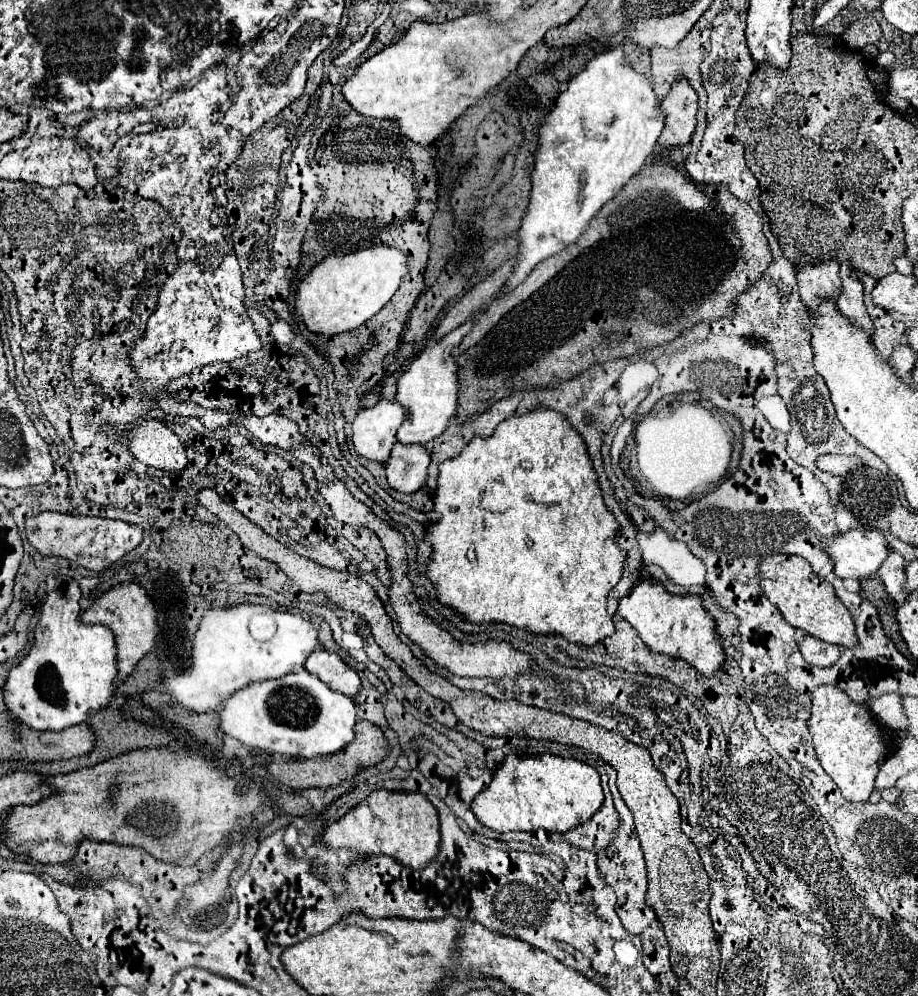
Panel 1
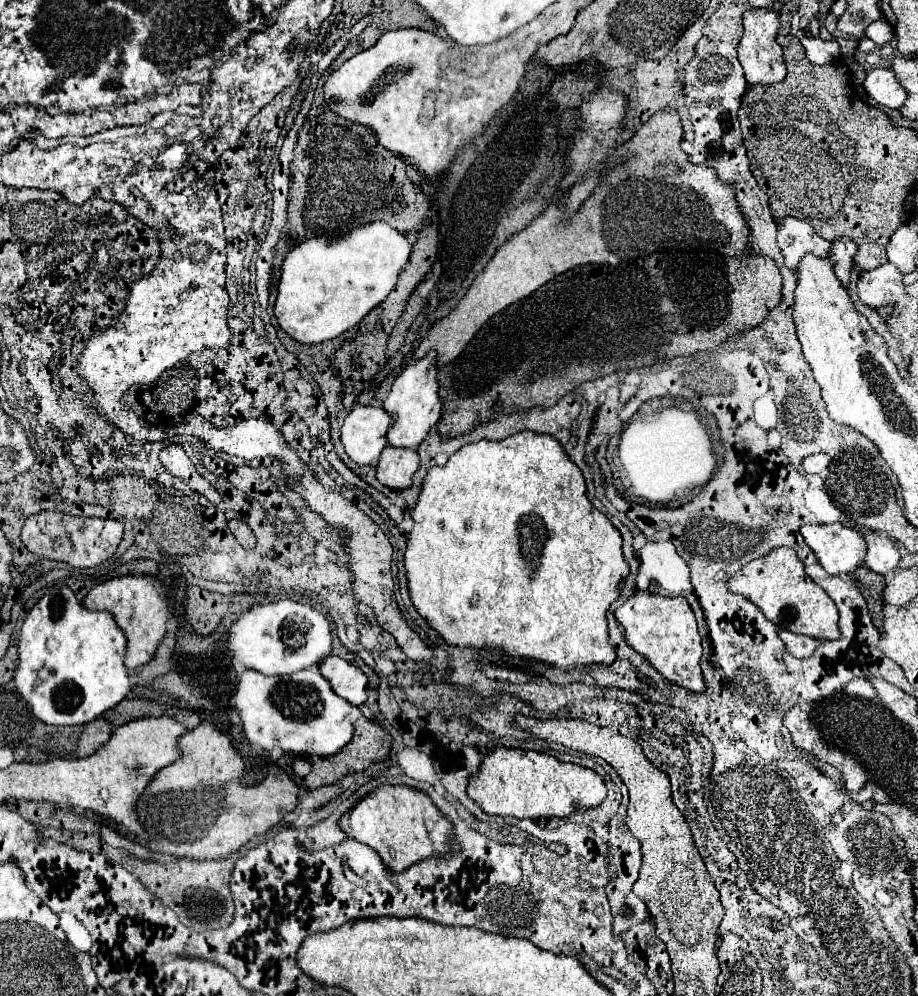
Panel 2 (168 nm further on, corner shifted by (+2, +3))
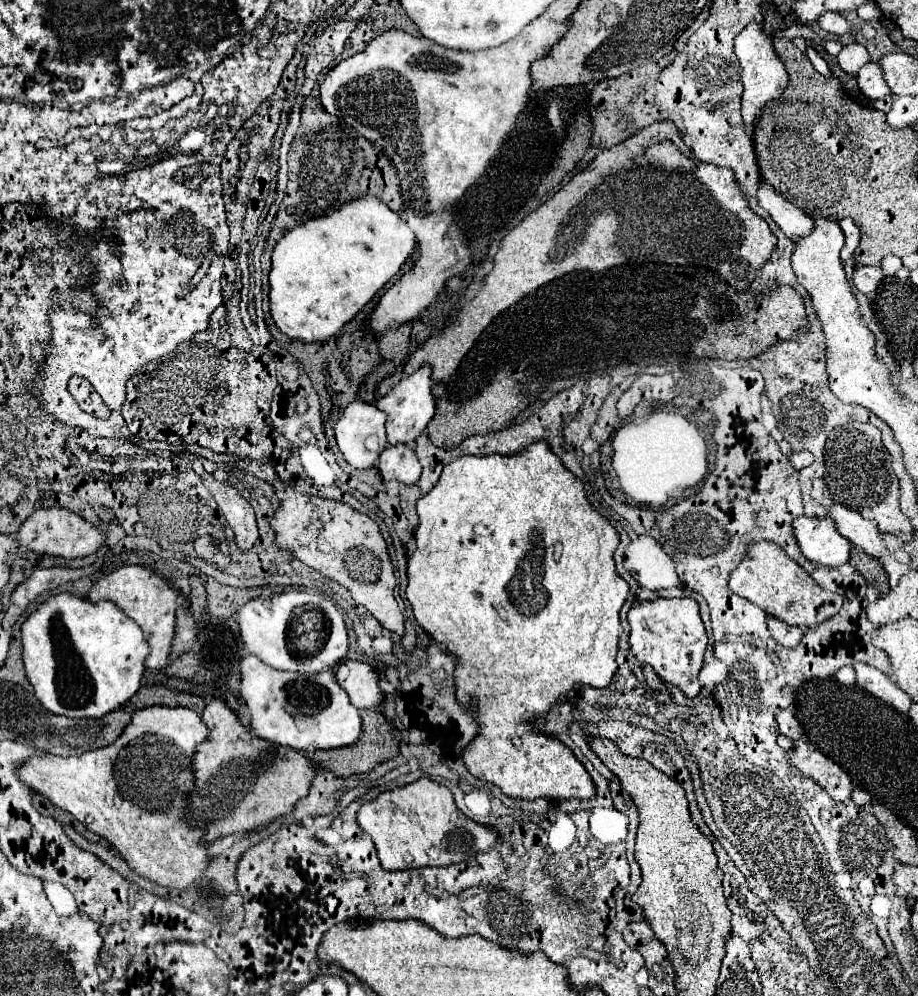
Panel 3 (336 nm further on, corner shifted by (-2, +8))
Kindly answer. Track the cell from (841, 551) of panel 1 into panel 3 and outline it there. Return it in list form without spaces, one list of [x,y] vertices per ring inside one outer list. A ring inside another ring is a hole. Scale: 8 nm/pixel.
[[[797,517],[793,521],[793,535],[801,555],[815,565],[839,567],[849,561],[851,543],[837,533],[829,517]]]

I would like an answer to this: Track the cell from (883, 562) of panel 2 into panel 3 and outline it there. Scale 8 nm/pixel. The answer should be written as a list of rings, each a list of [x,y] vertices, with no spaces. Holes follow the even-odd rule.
[[[833,503],[827,507],[827,517],[833,519],[837,531],[849,539],[855,547],[863,549],[865,553],[879,557],[881,551],[885,549],[881,533],[877,531],[877,525],[861,515],[857,515],[851,509],[845,509],[839,503]]]

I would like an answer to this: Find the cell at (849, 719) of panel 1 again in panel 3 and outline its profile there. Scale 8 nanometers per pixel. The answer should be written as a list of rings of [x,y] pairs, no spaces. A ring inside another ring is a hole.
[[[787,707],[785,711],[781,711],[781,713],[775,717],[775,721],[777,721],[777,727],[779,727],[779,733],[781,733],[781,735],[791,737],[791,739],[803,737],[803,729],[801,729],[799,721],[795,719],[791,707]]]

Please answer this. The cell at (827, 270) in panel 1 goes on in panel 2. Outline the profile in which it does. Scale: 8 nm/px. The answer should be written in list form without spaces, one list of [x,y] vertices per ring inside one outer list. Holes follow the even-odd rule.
[[[785,218],[777,222],[777,244],[783,252],[785,266],[791,272],[797,272],[797,266],[805,254],[815,254],[819,258],[827,258],[831,244],[817,236],[813,228],[809,228],[809,222],[797,220],[797,218]]]

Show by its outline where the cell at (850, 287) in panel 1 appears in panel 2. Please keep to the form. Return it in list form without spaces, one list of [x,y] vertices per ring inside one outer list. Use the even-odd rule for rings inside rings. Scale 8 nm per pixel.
[[[843,238],[843,240],[835,242],[831,246],[831,252],[829,252],[829,260],[833,264],[835,276],[839,278],[839,282],[845,288],[849,288],[849,278],[851,278],[851,268],[853,268],[855,252],[857,252],[857,246],[849,238]]]

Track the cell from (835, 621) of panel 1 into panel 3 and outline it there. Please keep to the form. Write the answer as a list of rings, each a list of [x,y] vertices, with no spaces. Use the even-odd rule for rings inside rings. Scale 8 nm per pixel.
[[[769,541],[753,543],[749,547],[745,559],[731,573],[729,589],[739,597],[745,597],[751,603],[759,605],[767,615],[777,617],[787,625],[795,627],[813,627],[839,613],[843,605],[841,595],[821,589],[809,573],[805,573],[793,559],[785,555],[785,551],[781,551],[781,547]]]

